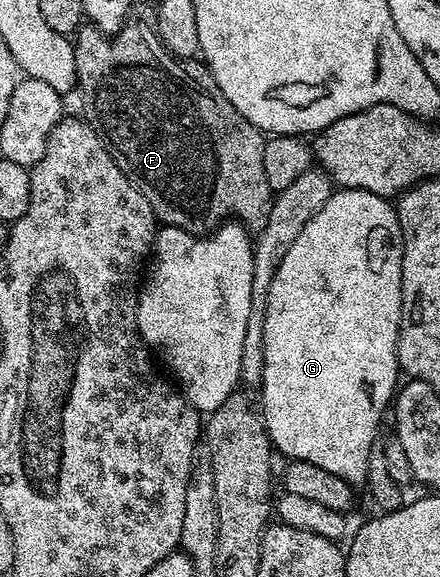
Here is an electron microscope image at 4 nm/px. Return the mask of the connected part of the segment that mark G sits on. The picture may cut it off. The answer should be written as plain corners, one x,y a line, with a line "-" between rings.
338,188
331,195
331,199
327,199
327,203
319,207
311,223
307,223
303,231
299,231
295,243
291,243
287,255
283,255
283,263
279,263
279,271
275,271
275,279
271,279
271,287
267,293
263,319
265,366
259,386
259,392
261,392
259,412
265,423
265,431
269,435
274,450
281,452
289,461
315,463
315,467
323,467
323,471
331,471
331,475
339,475
339,479
343,479
354,487
365,485
369,454
378,444
377,428
381,425
381,416
384,413
386,416
399,389
397,336
401,330
401,264
404,246
405,240
399,227
397,210
386,198
362,189

